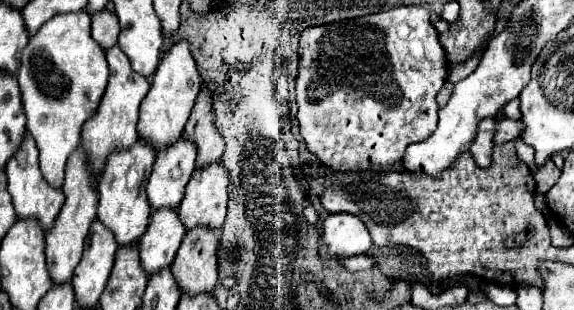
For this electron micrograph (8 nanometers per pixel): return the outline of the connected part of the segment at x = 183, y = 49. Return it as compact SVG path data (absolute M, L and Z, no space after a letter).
M179 40L163 54L163 58L157 66L157 72L153 74L151 88L141 102L139 124L137 124L139 136L145 138L147 142L151 142L157 152L167 148L171 142L175 142L175 138L179 138L179 134L183 134L185 122L193 110L199 88L201 88L201 76L197 72L189 42Z

